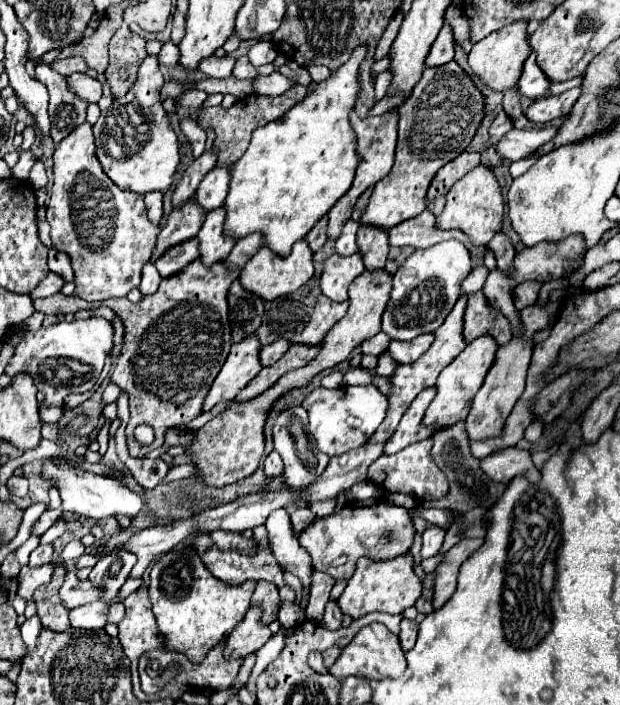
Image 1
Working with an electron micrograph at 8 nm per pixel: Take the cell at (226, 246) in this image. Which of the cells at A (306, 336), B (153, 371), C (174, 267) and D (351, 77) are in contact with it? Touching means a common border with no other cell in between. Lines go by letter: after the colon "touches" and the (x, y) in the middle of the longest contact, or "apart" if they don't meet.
A: apart
B: touches (209, 266)
C: touches (197, 248)
D: touches (222, 226)

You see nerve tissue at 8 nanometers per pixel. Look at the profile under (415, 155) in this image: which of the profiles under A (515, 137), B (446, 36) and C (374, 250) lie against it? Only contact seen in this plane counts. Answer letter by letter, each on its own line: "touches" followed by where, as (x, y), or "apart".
A: apart
B: touches (439, 65)
C: touches (374, 226)

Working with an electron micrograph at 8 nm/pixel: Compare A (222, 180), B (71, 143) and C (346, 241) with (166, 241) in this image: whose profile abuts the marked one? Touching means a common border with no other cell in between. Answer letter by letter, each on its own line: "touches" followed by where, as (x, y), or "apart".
A: touches (198, 206)
B: touches (154, 246)
C: apart

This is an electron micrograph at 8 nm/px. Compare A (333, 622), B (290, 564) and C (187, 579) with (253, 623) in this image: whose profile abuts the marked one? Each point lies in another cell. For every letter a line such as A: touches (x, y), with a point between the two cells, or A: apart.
A: apart
B: apart
C: touches (237, 625)

